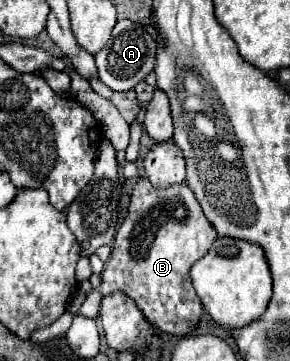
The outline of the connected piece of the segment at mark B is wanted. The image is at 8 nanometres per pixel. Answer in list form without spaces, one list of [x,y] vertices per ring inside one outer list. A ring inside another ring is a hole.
[[[145,176],[139,178],[131,192],[129,216],[125,218],[113,240],[113,252],[109,262],[105,264],[101,286],[86,296],[77,314],[65,311],[51,326],[36,330],[30,340],[46,343],[60,339],[77,315],[96,319],[102,298],[109,296],[111,292],[123,292],[125,296],[133,298],[137,306],[143,310],[145,318],[155,328],[167,334],[185,336],[193,332],[203,316],[203,304],[195,294],[189,270],[193,262],[207,254],[215,238],[215,228],[205,218],[199,202],[195,200],[187,184],[177,184],[161,190],[151,186],[151,182]]]

